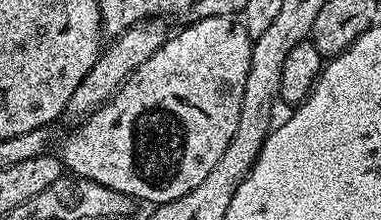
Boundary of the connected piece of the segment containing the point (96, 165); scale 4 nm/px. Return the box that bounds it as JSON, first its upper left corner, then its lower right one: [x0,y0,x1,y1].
[61,16,253,204]

